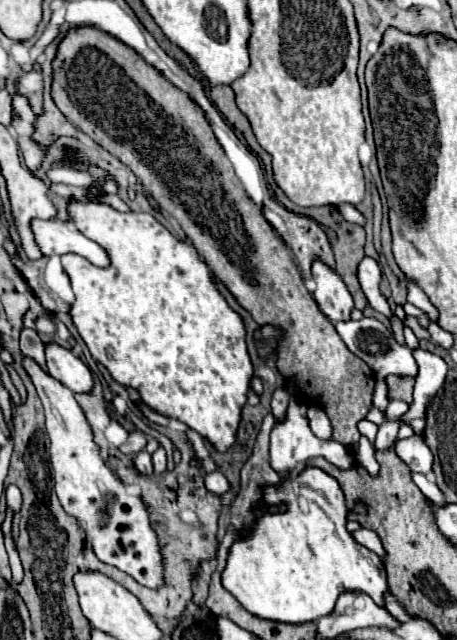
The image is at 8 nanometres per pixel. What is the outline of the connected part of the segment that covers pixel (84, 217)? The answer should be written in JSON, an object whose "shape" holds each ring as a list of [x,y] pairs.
{"shape":[[[66,148],[66,152],[68,152],[66,164],[68,164],[70,168],[84,170],[84,172],[88,172],[88,174],[94,178],[94,184],[88,186],[88,200],[74,200],[74,198],[68,200],[68,216],[70,216],[70,222],[72,222],[84,236],[88,236],[88,238],[92,238],[94,242],[98,242],[98,244],[106,250],[106,254],[108,254],[108,258],[110,258],[110,266],[98,268],[98,266],[94,266],[92,262],[88,262],[86,258],[82,258],[82,256],[78,256],[78,254],[64,254],[64,256],[60,256],[60,262],[62,262],[66,274],[68,274],[68,278],[70,278],[70,284],[72,284],[74,296],[76,296],[74,302],[70,304],[70,316],[72,316],[72,322],[74,322],[78,334],[80,334],[82,340],[86,342],[86,346],[88,346],[92,358],[94,358],[96,362],[100,362],[102,366],[106,366],[106,370],[110,372],[110,376],[112,376],[118,384],[130,386],[130,388],[138,390],[140,398],[142,398],[150,408],[154,408],[156,412],[160,412],[160,414],[164,414],[164,416],[170,416],[170,418],[174,418],[174,420],[178,420],[178,422],[184,422],[190,430],[198,432],[204,440],[208,440],[208,442],[214,446],[214,450],[226,452],[226,450],[236,442],[236,432],[238,432],[238,426],[240,426],[240,412],[242,412],[242,406],[246,404],[246,394],[248,394],[248,390],[250,390],[250,378],[252,378],[252,362],[250,362],[250,356],[248,356],[248,350],[246,350],[246,326],[244,326],[242,316],[240,316],[238,312],[234,312],[234,310],[228,306],[226,298],[224,298],[224,296],[220,294],[220,290],[216,288],[216,282],[218,282],[216,276],[212,274],[210,266],[206,266],[206,262],[202,260],[202,256],[198,254],[198,250],[194,250],[194,244],[192,244],[190,240],[178,240],[176,236],[172,236],[170,230],[164,228],[152,214],[136,214],[136,212],[134,212],[134,214],[124,214],[124,212],[114,210],[112,206],[108,206],[108,204],[104,204],[104,202],[98,202],[96,198],[98,198],[98,196],[104,196],[102,184],[104,184],[106,180],[110,180],[110,174],[108,174],[104,168],[100,168],[100,166],[86,164],[86,162],[80,162],[78,158],[74,158],[74,154],[76,154],[74,148]]]}

